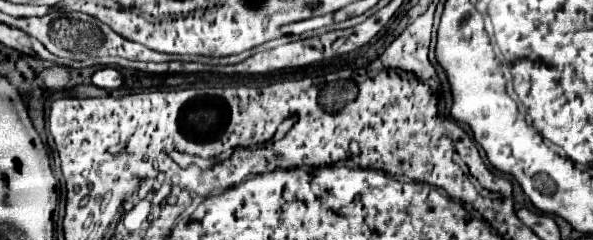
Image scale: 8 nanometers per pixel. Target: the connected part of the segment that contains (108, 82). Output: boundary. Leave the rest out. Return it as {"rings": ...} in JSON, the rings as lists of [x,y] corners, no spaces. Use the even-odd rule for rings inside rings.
{"rings":[[[99,68],[93,76],[91,76],[91,82],[99,88],[119,88],[123,84],[123,76],[119,70],[115,68]]]}

